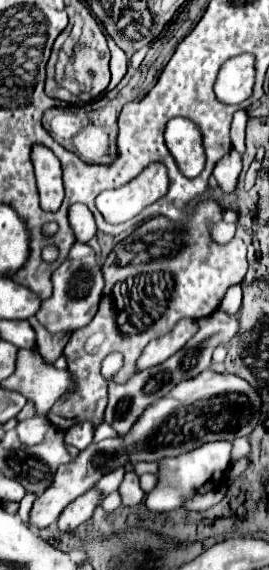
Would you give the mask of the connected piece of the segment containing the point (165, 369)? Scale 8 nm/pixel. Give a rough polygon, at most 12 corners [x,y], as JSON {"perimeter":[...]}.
{"perimeter":[[222,310],[166,362],[110,380],[104,420],[122,436],[184,376],[210,368],[230,346],[238,316]]}

